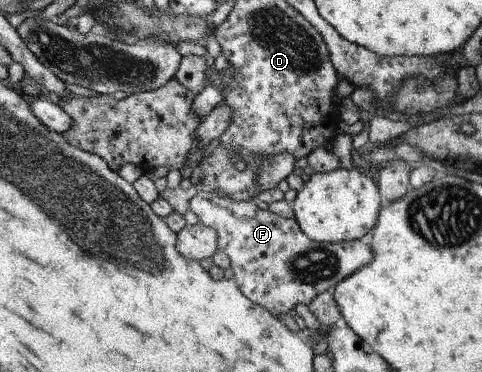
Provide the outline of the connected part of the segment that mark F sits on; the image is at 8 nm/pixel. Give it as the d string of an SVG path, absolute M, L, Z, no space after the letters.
M197 192L189 201L189 209L198 216L200 223L218 232L218 249L229 257L235 281L243 294L280 319L296 305L308 305L318 294L333 291L338 283L373 258L367 238L338 243L316 242L303 232L294 217L283 218L270 210L259 209L254 199L237 202L213 193Z

